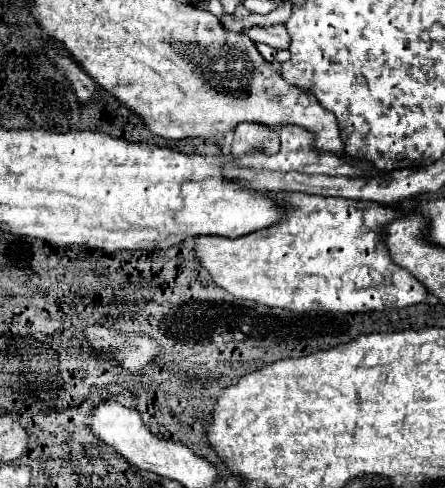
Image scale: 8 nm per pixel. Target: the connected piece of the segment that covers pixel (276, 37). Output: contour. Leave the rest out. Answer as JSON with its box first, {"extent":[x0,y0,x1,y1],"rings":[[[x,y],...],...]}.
{"extent":[245,24,291,48],"rings":[[[275,24],[275,26],[253,26],[247,28],[245,34],[253,40],[253,42],[265,42],[273,48],[287,48],[291,38],[289,32],[283,24]]]}

